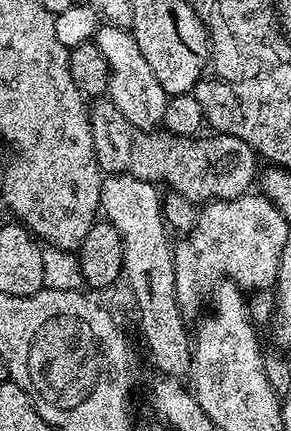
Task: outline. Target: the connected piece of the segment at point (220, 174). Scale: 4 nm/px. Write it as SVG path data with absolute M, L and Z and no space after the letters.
M98 99L90 109L90 128L94 130L94 150L98 153L98 166L103 174L127 173L136 179L144 179L155 183L167 181L177 196L195 203L227 201L242 197L251 192L253 183L260 173L260 158L244 139L236 139L236 135L214 133L210 137L195 135L192 137L175 137L169 131L147 131L138 129L108 99Z

